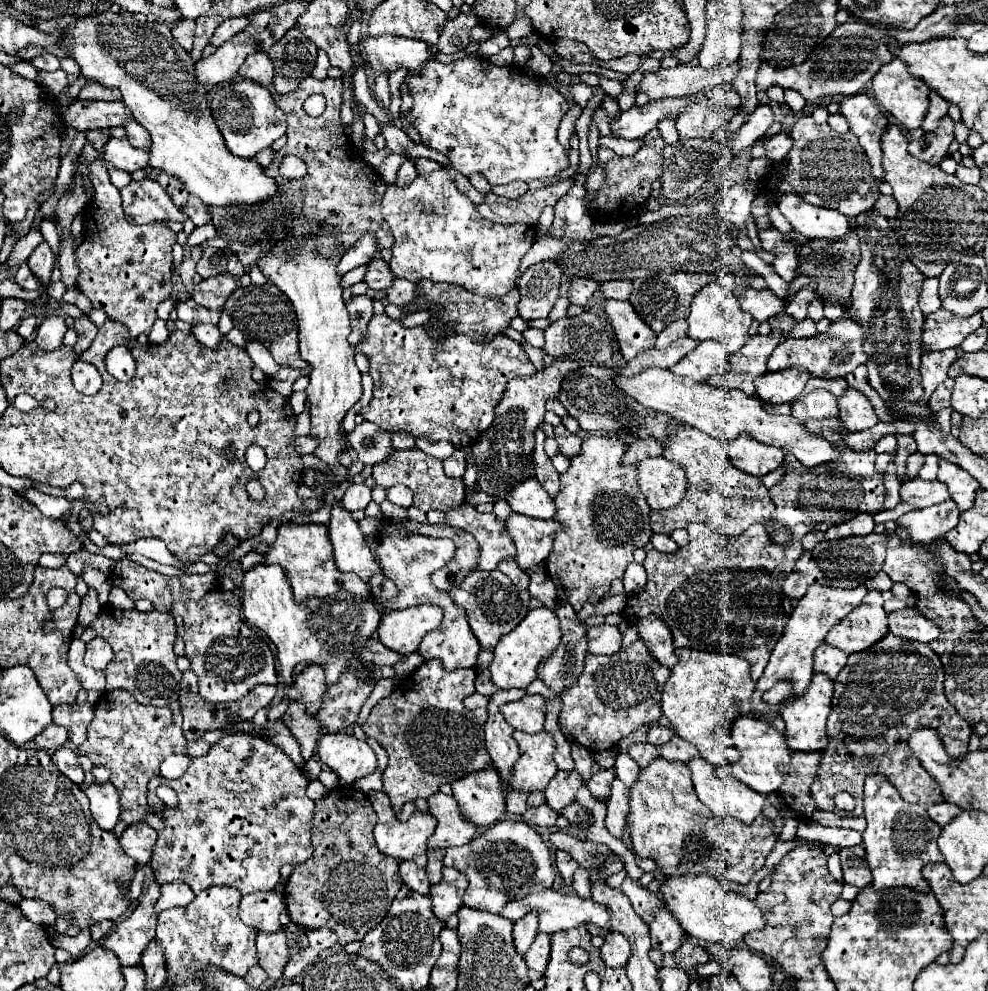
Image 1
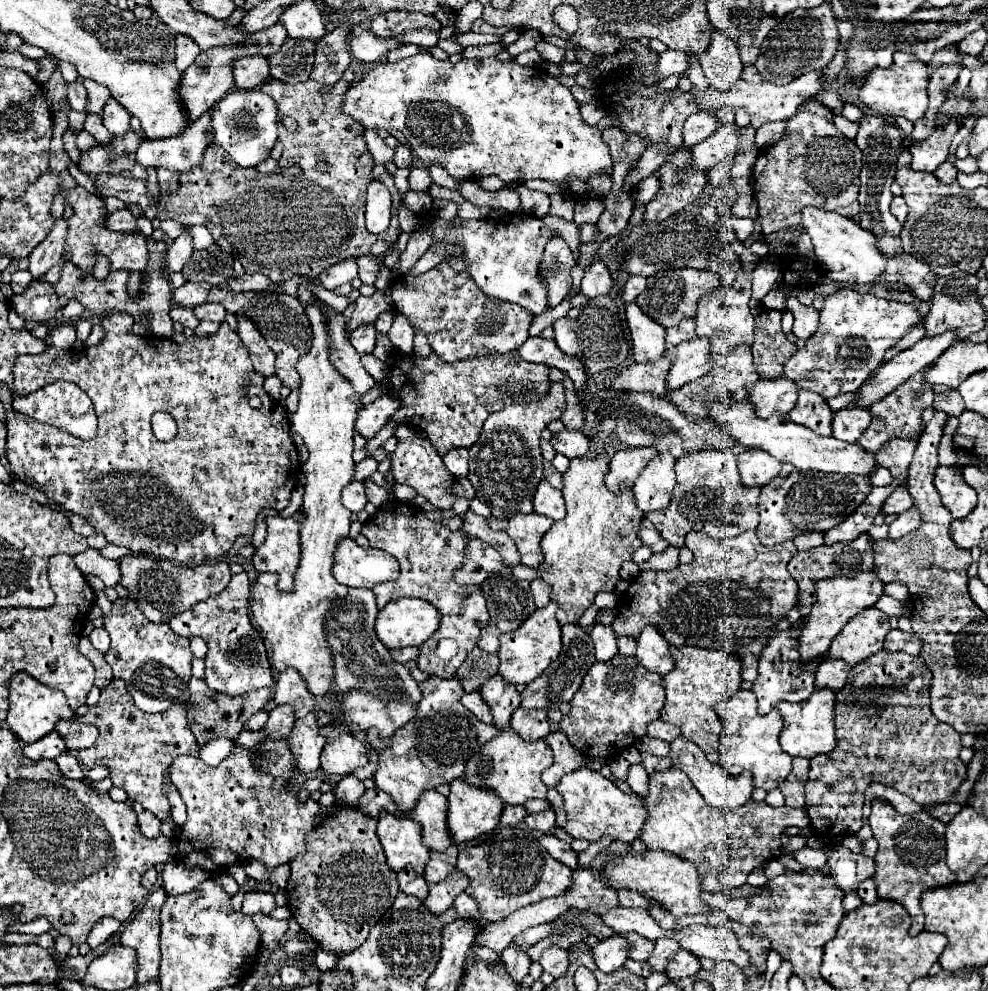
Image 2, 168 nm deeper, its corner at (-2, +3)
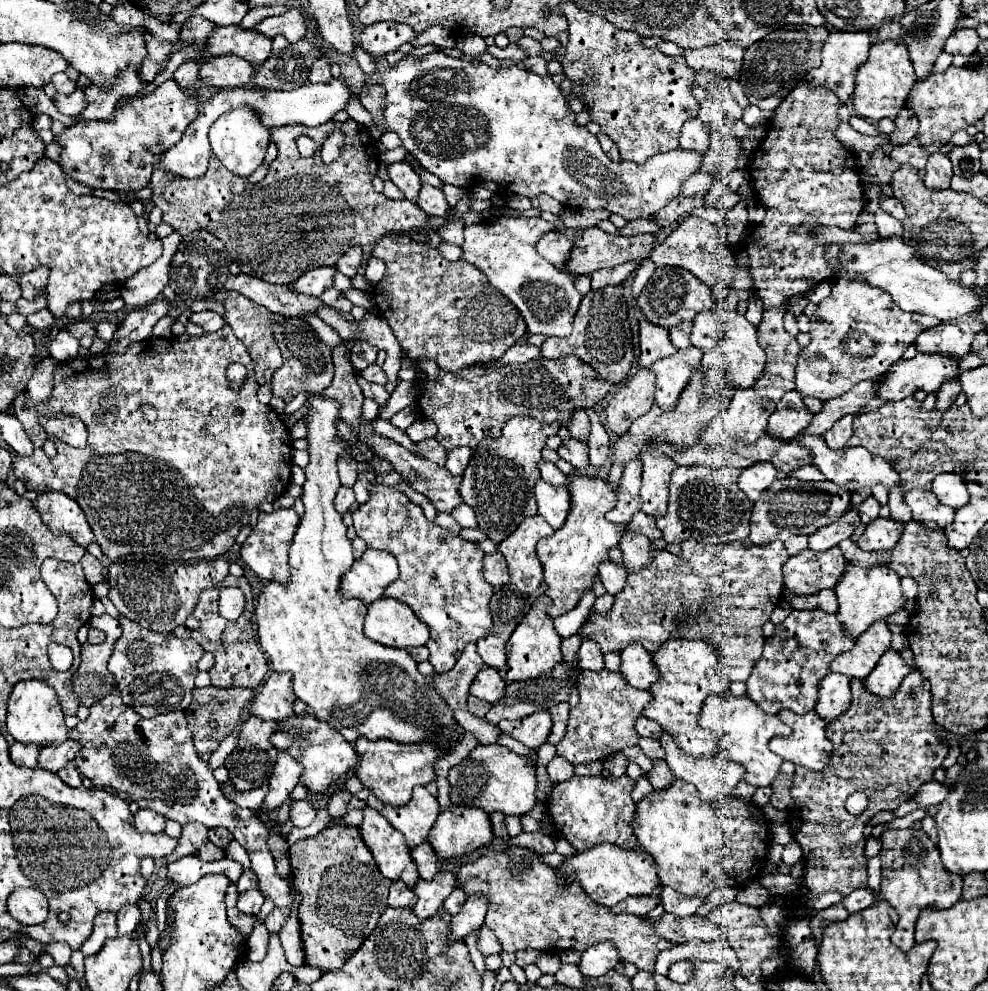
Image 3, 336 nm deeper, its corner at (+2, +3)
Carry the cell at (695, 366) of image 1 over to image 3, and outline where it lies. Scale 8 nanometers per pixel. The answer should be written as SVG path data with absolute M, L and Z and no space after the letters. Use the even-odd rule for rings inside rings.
M687 348L679 350L677 354L657 360L651 370L655 372L655 406L669 412L675 408L677 398L685 390L685 386L691 380L691 374L697 366L701 366L701 350Z

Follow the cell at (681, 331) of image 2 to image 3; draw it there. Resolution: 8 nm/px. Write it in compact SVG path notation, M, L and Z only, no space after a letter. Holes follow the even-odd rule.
M681 322L677 326L673 326L669 330L669 336L671 336L671 342L677 346L677 348L689 348L691 342L689 342L689 336L691 336L691 322Z

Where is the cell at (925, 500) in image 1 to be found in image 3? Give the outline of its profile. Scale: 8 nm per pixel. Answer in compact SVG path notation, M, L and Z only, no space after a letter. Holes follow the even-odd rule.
M869 496L869 498L863 500L855 510L859 512L861 522L863 522L863 524L869 524L869 520L873 520L873 518L879 516L879 508L881 508L881 504L877 504L877 500L873 500L873 496Z

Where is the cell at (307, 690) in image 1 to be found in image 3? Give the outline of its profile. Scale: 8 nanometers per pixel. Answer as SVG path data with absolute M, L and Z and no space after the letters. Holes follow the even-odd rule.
M271 672L249 704L251 716L259 716L263 720L275 720L275 722L291 716L293 714L291 704L295 696L289 680L291 680L289 672L285 674Z

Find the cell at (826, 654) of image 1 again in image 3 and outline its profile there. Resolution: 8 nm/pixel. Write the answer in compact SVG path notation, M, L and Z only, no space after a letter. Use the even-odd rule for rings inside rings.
M829 674L819 686L819 700L815 712L829 726L833 720L841 718L851 706L851 680L841 674Z

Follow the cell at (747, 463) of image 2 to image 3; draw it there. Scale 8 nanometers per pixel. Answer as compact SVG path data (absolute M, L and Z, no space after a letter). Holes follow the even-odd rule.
M753 464L741 472L737 484L751 502L757 502L761 492L765 492L775 478L777 470L773 468L773 464Z

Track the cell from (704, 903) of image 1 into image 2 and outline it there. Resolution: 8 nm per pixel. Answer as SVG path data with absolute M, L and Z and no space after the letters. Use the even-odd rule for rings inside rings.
M633 850L625 854L625 860L617 864L617 868L605 868L603 870L605 880L611 884L611 888L629 888L637 890L643 896L653 896L653 900L661 902L661 906L669 908L675 916L683 914L703 914L711 908L701 900L701 876L697 872L697 864L693 860L677 858L669 852L645 852L641 856L635 856Z

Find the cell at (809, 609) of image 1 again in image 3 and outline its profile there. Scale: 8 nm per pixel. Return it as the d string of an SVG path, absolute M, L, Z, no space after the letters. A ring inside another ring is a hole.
M849 566L845 576L839 578L835 594L839 600L837 618L845 624L845 632L849 632L849 636L861 636L877 620L885 620L887 616L905 608L901 578L891 568L881 568L881 566L877 568Z

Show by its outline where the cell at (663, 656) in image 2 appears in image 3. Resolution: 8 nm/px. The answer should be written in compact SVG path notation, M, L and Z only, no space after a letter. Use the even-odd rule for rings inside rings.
M631 644L621 652L621 674L629 686L639 690L647 690L659 678L651 654L641 644Z

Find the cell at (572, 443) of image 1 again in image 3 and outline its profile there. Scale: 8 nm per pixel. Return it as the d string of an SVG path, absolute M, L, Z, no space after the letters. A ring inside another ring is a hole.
M565 440L561 446L559 446L559 456L563 460L567 460L569 464L573 464L575 468L583 470L589 466L589 450L587 450L587 444L585 442L579 442L579 440Z

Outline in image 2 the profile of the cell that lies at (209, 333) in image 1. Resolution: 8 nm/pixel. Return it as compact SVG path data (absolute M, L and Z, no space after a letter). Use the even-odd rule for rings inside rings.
M173 304L169 316L173 318L173 322L181 322L183 326L187 326L187 328L191 328L191 330L195 330L195 328L199 326L199 320L197 320L197 316L193 314L193 310L189 310L189 308L185 308L185 306Z

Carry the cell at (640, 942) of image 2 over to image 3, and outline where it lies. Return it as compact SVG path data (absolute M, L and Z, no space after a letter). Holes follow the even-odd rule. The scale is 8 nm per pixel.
M525 848L489 852L475 862L467 862L459 870L459 886L467 896L489 896L485 926L495 932L499 944L507 952L523 948L535 948L541 952L573 948L583 952L593 944L609 940L617 948L621 960L635 964L639 970L653 972L659 952L675 946L675 942L669 942L655 932L655 920L651 918L613 914L609 908L593 904L593 900L585 896L579 884L571 884L559 890L557 868L543 864L535 852Z

